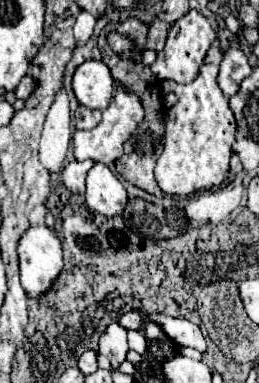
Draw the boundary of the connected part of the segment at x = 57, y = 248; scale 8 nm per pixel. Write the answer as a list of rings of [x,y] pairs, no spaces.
[[[46,224],[30,226],[28,232],[24,232],[24,236],[20,238],[18,262],[20,262],[22,288],[28,292],[28,296],[38,298],[42,292],[46,292],[52,286],[52,282],[56,280],[56,276],[62,270],[62,244],[60,244],[56,232],[52,228],[48,228]]]

